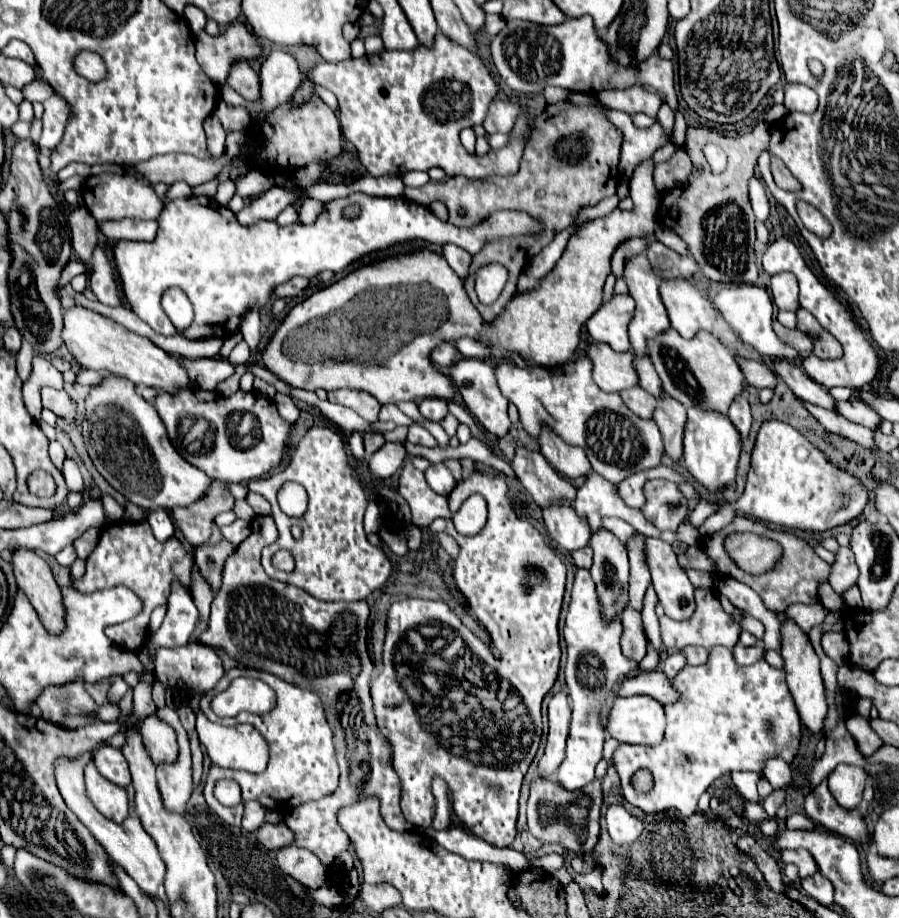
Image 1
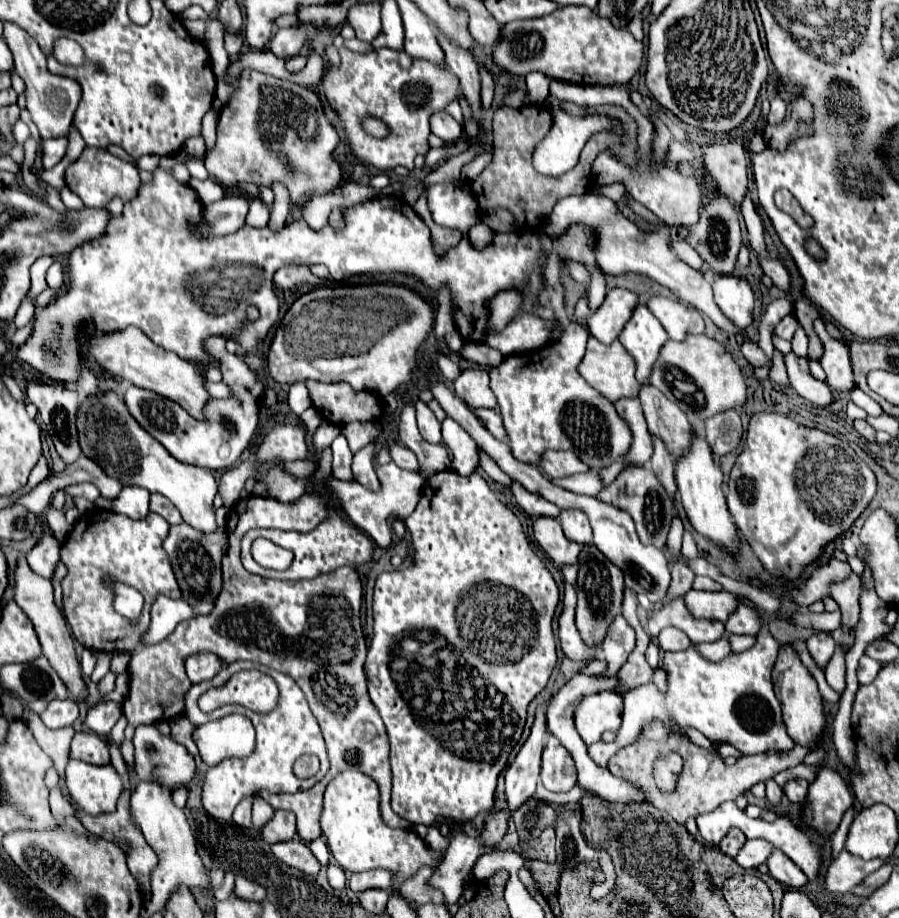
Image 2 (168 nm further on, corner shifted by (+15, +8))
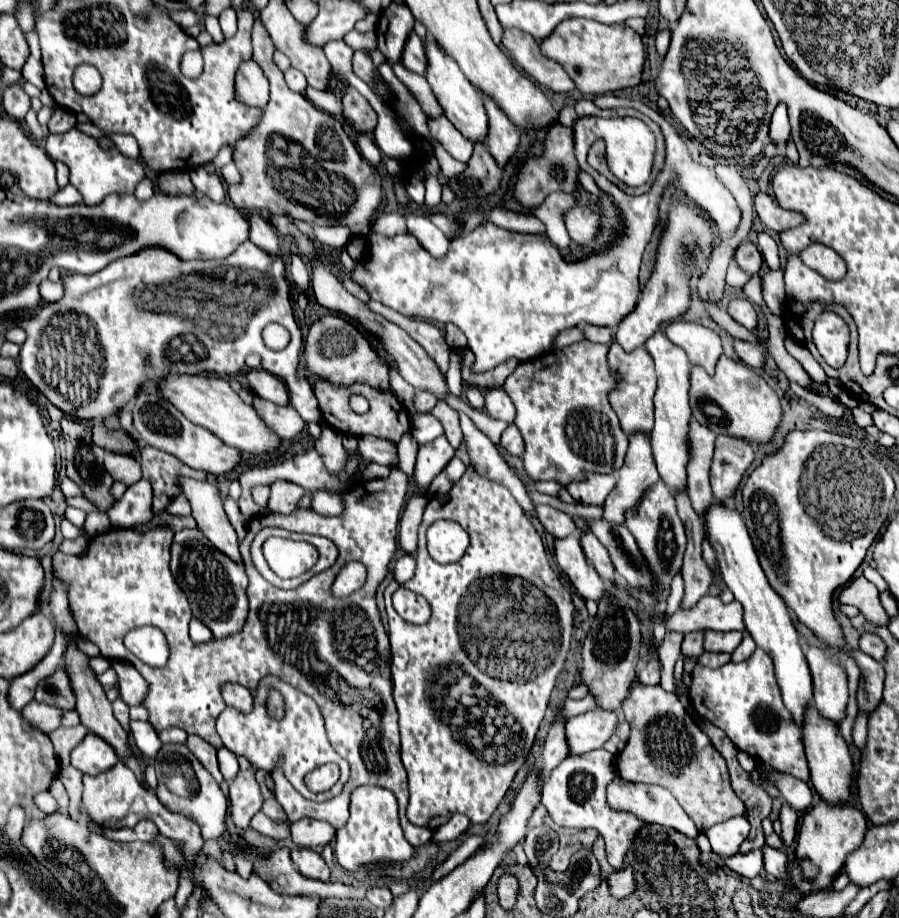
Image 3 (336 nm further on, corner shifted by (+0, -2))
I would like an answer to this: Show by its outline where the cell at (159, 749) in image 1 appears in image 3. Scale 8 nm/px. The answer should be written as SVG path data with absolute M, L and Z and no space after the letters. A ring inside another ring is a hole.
M166 744L162 752L180 752L182 758L186 758L190 764L192 764L192 770L196 774L196 780L198 780L198 792L194 796L188 796L188 798L182 798L182 796L176 796L172 794L164 782L160 782L156 794L158 794L158 800L170 810L170 812L176 812L176 814L182 814L186 818L190 818L192 822L196 822L200 826L200 832L202 832L202 838L204 840L216 840L220 838L224 832L226 832L226 816L228 816L228 798L224 796L224 792L220 790L220 786L212 780L210 772L196 760L196 756L192 756L192 752L188 752L188 748L180 746L180 744Z

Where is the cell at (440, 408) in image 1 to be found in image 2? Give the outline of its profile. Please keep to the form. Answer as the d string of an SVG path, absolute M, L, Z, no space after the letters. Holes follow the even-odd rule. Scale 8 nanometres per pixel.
M417 400L415 410L417 410L417 422L419 422L419 430L421 430L423 438L431 444L441 444L441 422L435 418L435 414L429 410L429 406L425 402Z

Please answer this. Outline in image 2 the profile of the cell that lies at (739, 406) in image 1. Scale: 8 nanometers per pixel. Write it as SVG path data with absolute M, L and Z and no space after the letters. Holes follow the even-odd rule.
M725 410L715 414L705 422L705 438L715 454L715 458L721 458L723 454L737 448L741 440L743 428L739 414L735 410Z

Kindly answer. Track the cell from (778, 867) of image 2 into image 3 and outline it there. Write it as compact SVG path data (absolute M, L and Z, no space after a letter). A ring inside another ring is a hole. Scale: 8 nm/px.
M768 844L762 846L762 854L764 854L764 870L766 874L772 874L774 878L786 878L786 866L788 866L788 858L782 850L772 848Z

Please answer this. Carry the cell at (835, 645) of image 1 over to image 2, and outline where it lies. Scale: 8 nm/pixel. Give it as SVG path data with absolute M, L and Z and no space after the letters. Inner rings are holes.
M815 632L809 640L807 640L807 648L809 648L809 654L813 656L813 660L817 662L819 668L823 668L829 658L833 656L833 650L835 650L835 640L831 636L831 632Z

